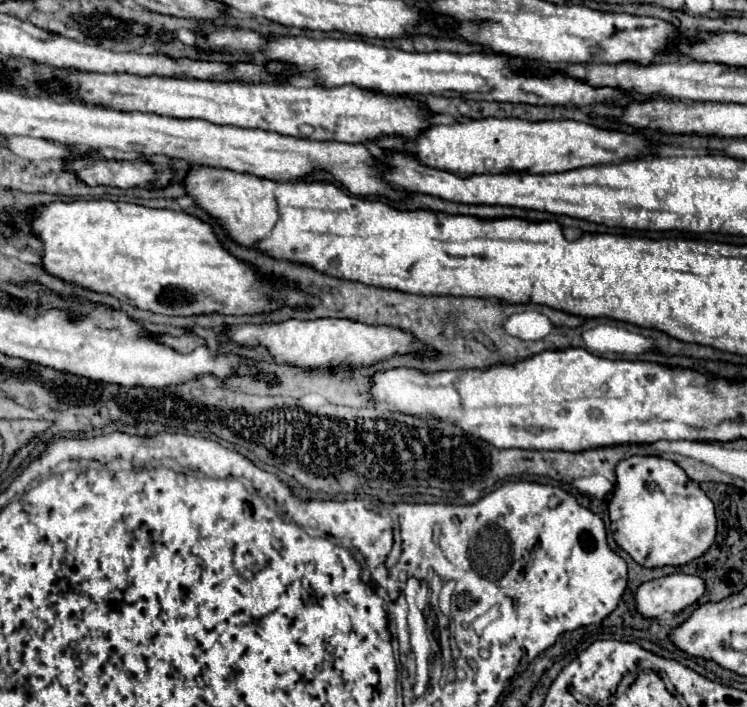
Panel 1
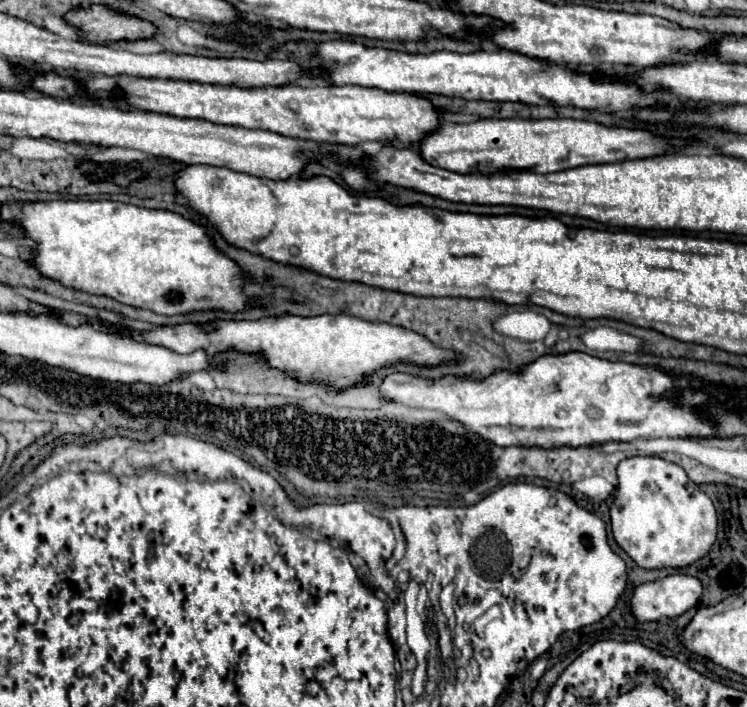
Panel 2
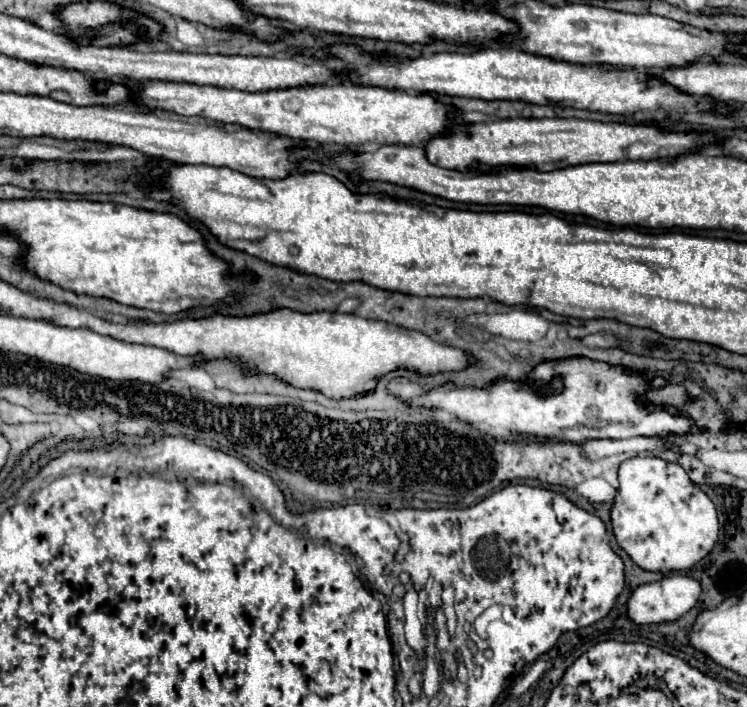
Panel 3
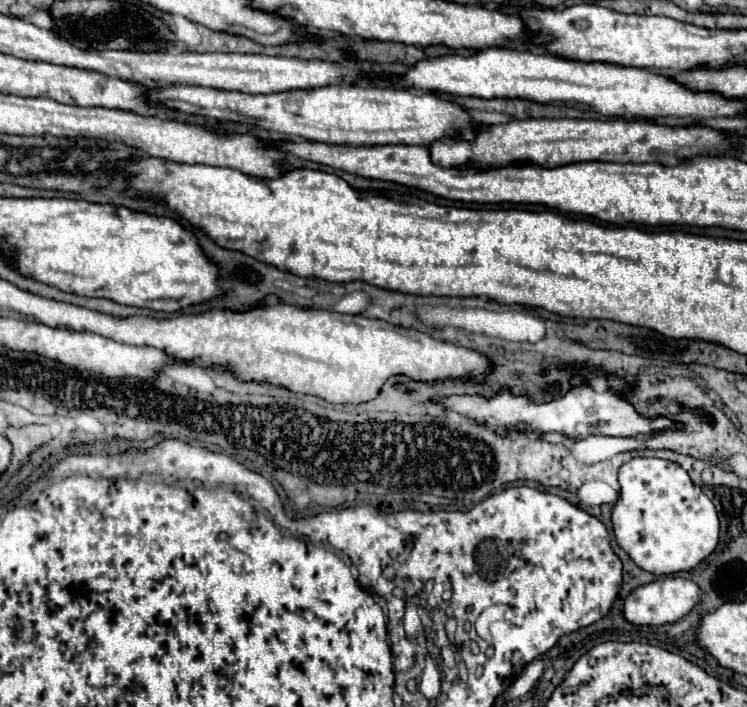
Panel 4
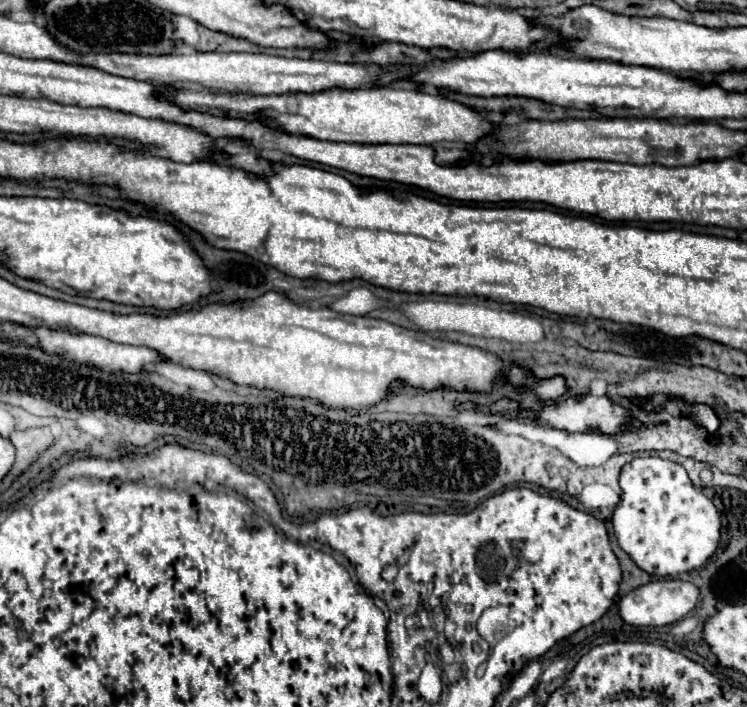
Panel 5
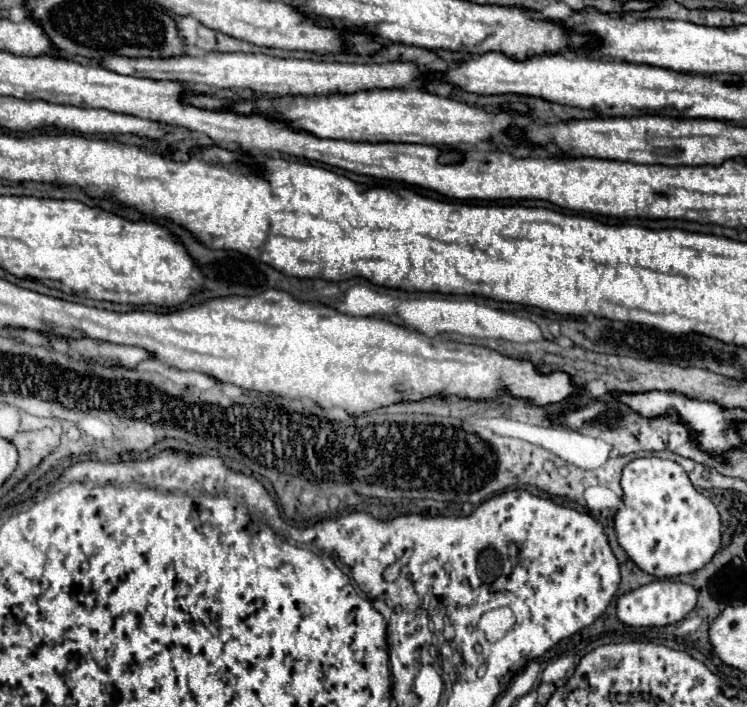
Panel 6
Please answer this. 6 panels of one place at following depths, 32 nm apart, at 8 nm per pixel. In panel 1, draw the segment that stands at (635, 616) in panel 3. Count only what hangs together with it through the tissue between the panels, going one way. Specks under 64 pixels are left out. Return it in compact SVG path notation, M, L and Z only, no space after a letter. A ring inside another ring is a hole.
M670 574L644 582L636 590L636 610L642 618L680 614L704 594L704 580L690 574Z

